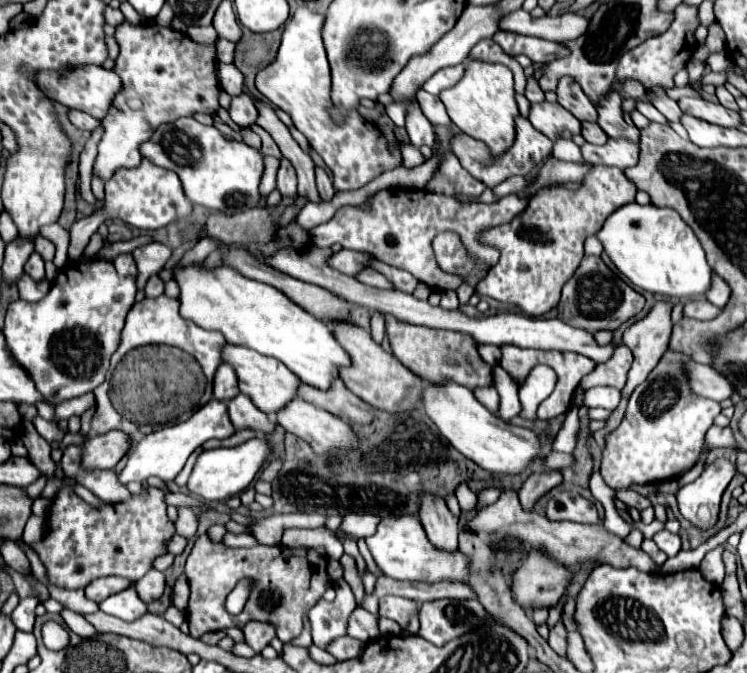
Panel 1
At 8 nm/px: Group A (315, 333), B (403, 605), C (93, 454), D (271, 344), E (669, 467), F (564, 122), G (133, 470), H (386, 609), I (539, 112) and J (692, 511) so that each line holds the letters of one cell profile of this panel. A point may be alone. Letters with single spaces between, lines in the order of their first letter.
A D
B H
C
E
F I
G
J

